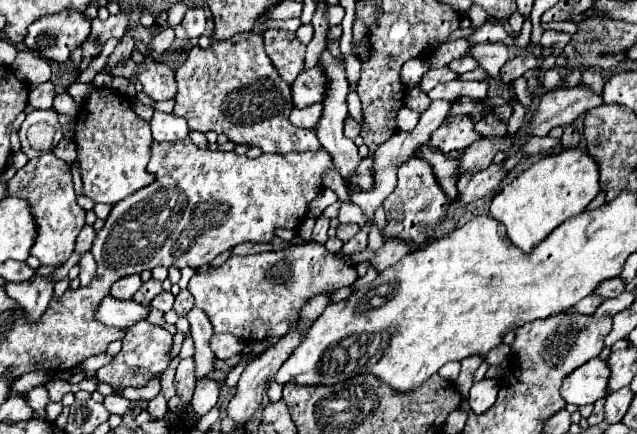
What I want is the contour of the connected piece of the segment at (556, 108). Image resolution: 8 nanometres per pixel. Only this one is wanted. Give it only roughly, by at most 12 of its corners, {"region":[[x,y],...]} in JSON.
{"region":[[584,85],[540,99],[526,127],[544,137],[602,105]]}

